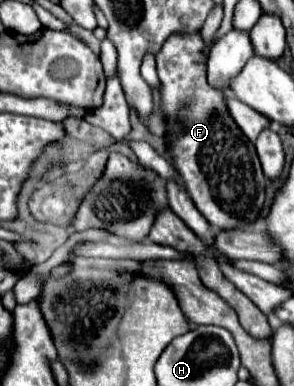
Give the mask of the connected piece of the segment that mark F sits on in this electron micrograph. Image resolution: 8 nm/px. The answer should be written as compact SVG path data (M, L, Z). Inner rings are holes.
M173 34L155 56L161 80L161 108L169 126L175 128L175 142L169 154L207 222L219 230L241 228L259 216L265 200L265 174L253 142L229 118L223 102L225 94L207 84L203 50L205 44L199 34Z

